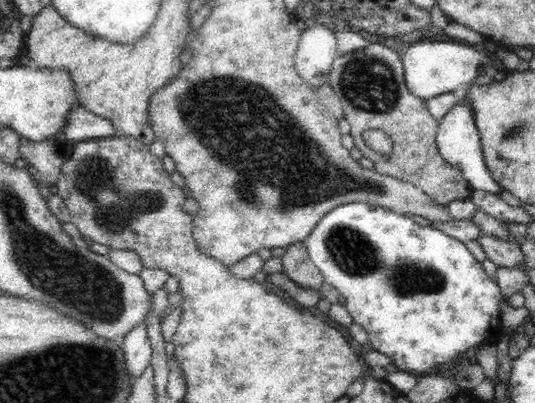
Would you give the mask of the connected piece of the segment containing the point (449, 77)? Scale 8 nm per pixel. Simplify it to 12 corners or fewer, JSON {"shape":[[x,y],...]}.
{"shape":[[416,41],[402,54],[406,89],[426,102],[482,75],[486,53]]}

